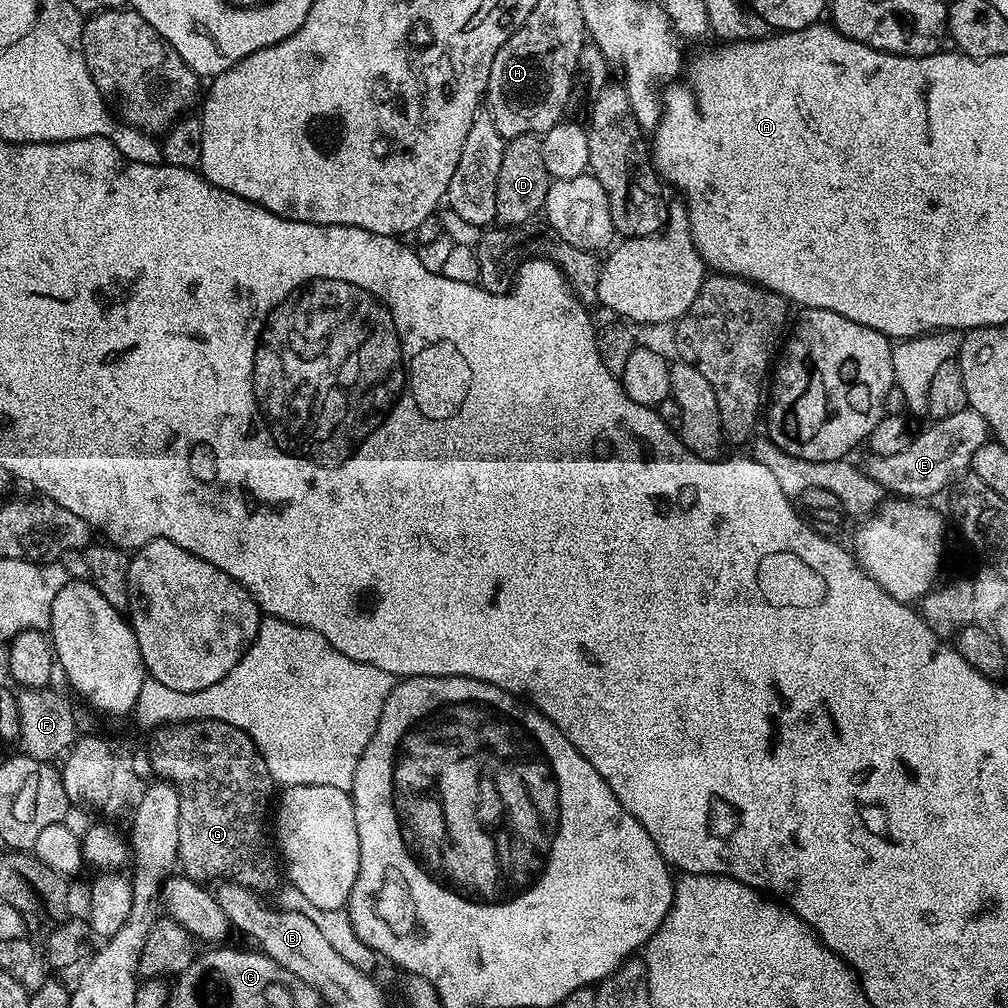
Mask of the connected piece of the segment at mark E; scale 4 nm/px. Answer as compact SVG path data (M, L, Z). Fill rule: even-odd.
M963 408L958 414L932 422L925 432L909 439L906 450L873 459L870 475L885 493L900 498L928 498L943 488L951 489L971 469L974 454L990 440L990 429L982 414ZM894 492L894 493L890 493Z

